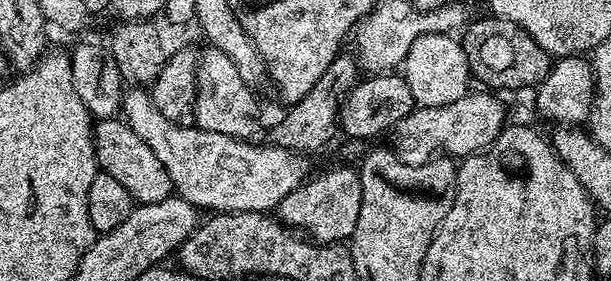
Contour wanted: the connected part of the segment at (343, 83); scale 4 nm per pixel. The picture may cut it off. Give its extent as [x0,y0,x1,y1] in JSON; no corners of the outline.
[268,55,359,155]

